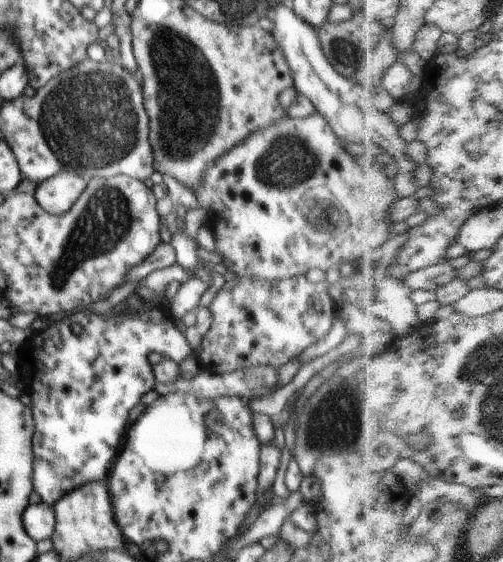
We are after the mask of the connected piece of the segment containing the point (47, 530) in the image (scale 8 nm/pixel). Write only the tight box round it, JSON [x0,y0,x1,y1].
[22,502,56,540]

